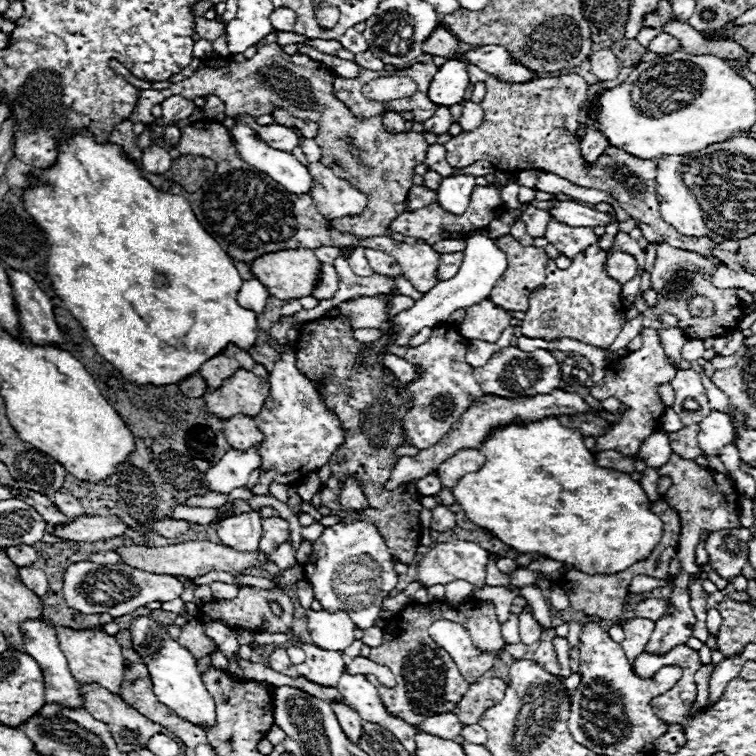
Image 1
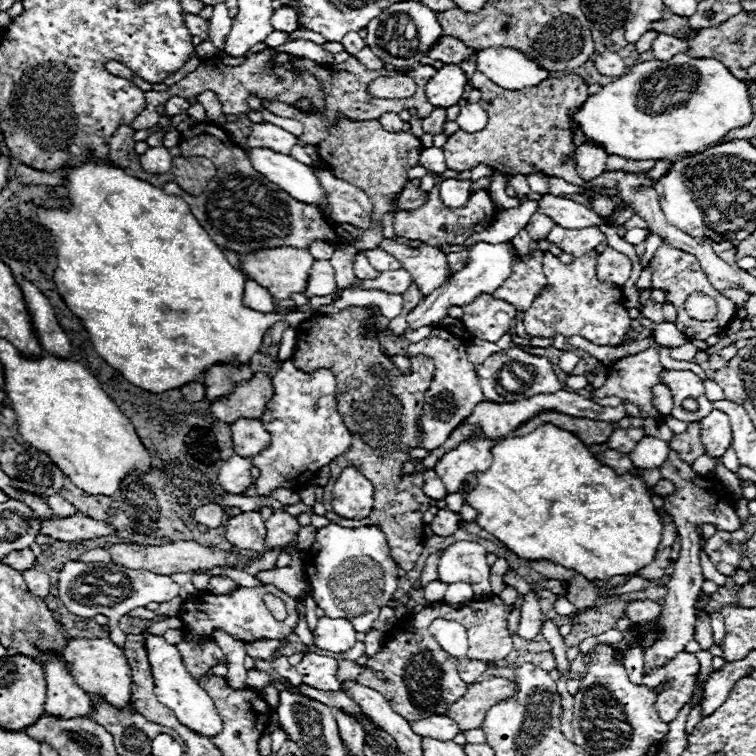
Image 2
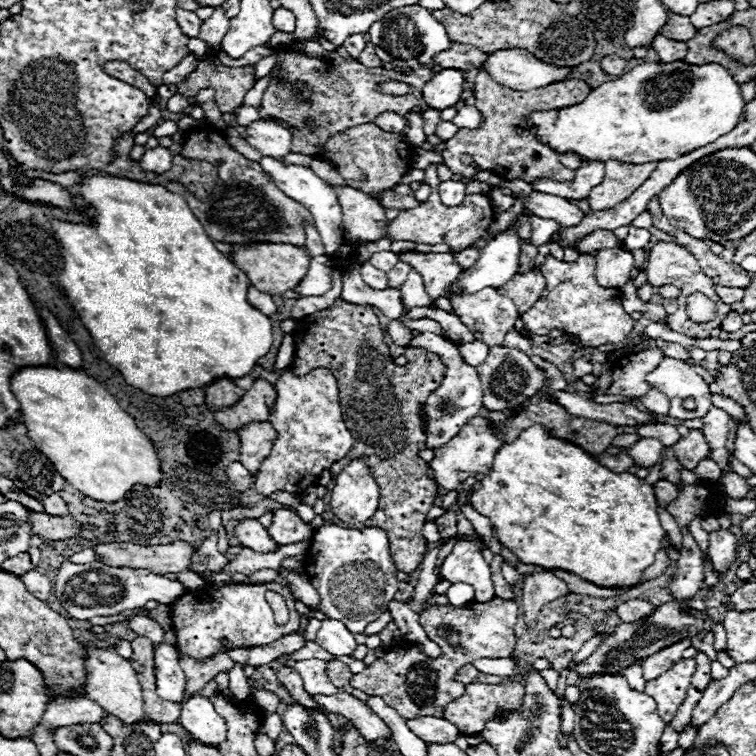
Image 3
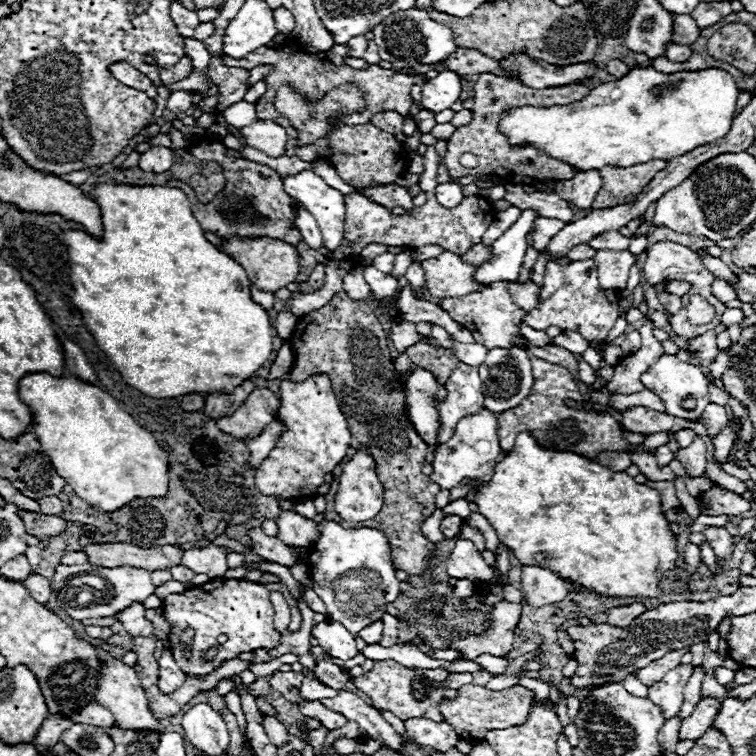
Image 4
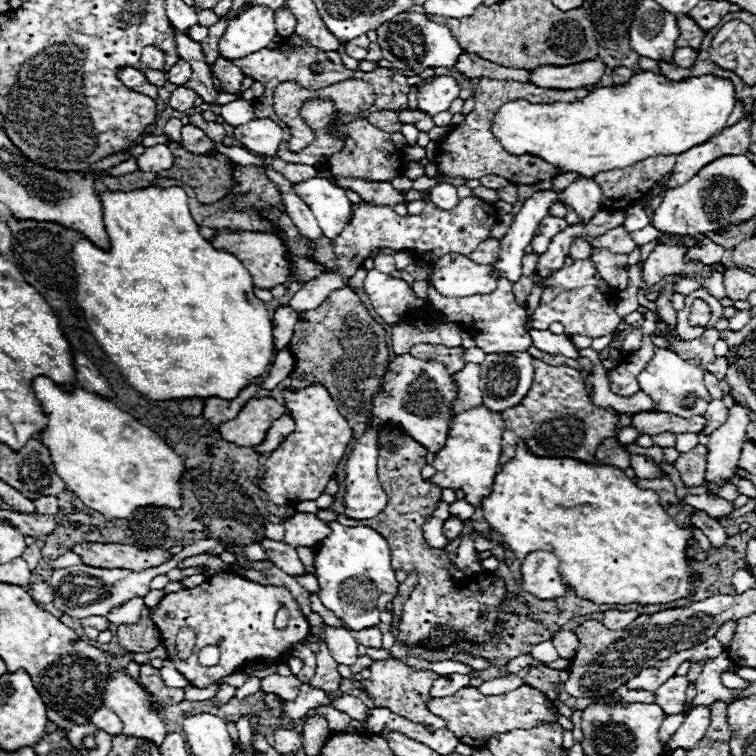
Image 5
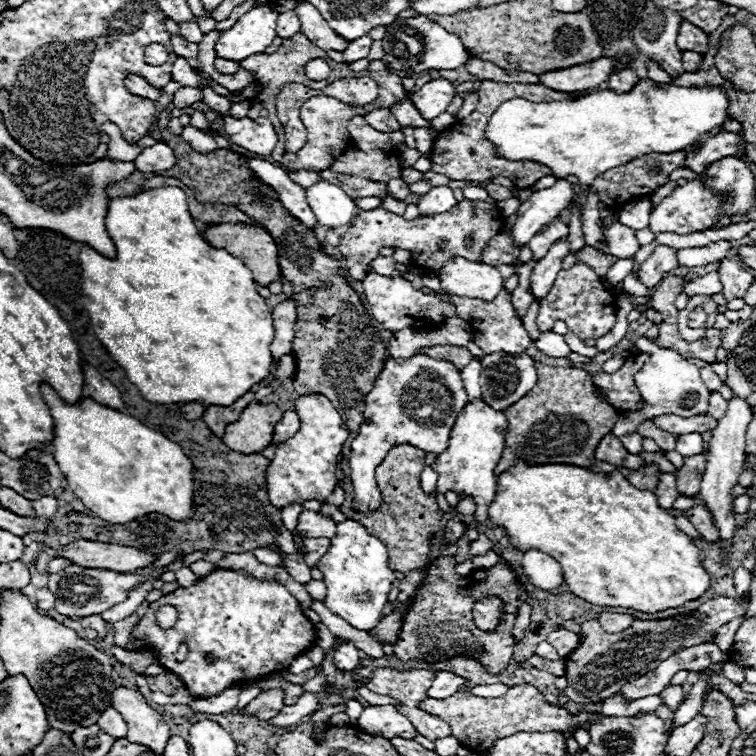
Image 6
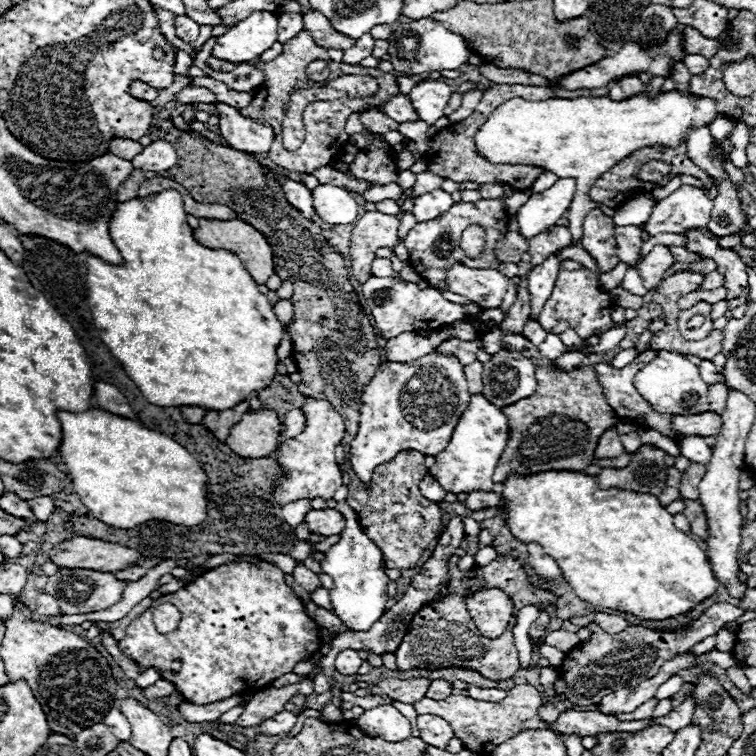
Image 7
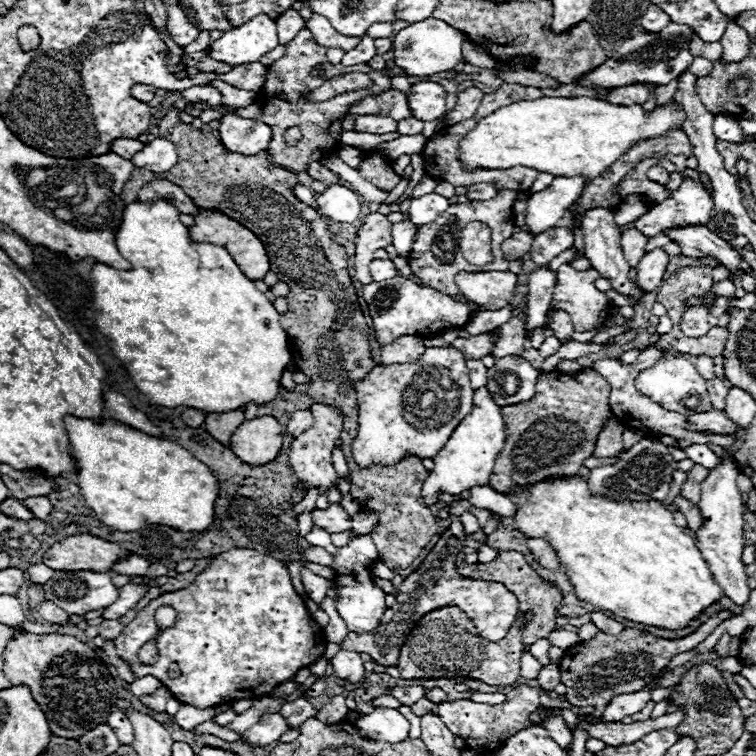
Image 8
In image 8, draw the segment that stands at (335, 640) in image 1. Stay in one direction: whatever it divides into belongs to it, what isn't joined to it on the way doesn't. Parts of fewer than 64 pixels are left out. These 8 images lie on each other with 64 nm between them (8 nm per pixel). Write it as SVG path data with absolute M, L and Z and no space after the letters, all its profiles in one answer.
M340 650L332 660L332 674L338 678L344 678L350 684L364 684L366 682L366 672L364 672L364 662L358 652L352 650Z

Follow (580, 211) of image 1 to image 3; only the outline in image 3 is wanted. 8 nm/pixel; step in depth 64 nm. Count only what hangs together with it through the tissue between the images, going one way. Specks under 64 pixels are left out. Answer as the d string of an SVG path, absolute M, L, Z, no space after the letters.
M530 192L530 196L524 200L524 208L530 210L532 214L540 218L550 218L562 224L562 228L576 226L584 214L574 206L570 200L564 200L554 194L544 194L544 192Z

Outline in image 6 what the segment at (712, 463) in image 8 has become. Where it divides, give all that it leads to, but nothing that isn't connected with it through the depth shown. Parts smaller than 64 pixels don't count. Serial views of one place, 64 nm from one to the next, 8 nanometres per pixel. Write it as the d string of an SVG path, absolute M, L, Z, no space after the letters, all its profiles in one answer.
M686 434L678 436L676 452L682 456L692 456L692 454L706 454L706 448L702 446L702 436L700 434Z

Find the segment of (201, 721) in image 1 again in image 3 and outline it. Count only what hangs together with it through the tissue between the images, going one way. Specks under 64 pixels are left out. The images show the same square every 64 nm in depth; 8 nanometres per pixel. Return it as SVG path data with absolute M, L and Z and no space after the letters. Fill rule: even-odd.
M170 644L156 646L154 652L154 664L156 664L156 692L162 700L178 702L182 698L186 676L178 664L176 648ZM194 694L188 702L182 704L182 714L178 722L200 744L218 748L226 740L224 718L214 710L210 700L198 694Z

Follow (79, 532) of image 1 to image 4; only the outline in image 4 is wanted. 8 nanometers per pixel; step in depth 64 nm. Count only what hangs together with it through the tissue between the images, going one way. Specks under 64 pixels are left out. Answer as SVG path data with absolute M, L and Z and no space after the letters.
M20 512L18 516L24 522L26 532L36 538L50 538L66 528L66 522L60 516L44 516L42 512Z

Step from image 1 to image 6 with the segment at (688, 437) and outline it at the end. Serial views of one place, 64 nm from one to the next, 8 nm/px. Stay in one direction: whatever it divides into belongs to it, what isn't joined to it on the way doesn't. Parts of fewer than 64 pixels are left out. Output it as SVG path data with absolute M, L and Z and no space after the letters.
M702 454L684 458L684 466L678 470L678 492L682 496L698 496L704 470L706 470L706 458Z

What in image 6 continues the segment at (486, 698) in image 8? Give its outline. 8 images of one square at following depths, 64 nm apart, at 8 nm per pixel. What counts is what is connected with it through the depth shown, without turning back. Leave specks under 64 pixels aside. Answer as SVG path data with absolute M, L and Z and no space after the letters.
M486 684L486 686L474 686L470 692L474 696L482 696L482 698L496 698L496 696L504 696L508 692L508 686L504 686L504 684Z

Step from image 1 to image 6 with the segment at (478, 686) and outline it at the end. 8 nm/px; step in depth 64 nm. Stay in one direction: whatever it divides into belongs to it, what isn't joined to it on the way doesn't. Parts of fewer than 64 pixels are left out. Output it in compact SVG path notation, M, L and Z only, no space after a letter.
M530 684L514 686L510 688L502 698L478 698L472 696L470 692L456 692L450 698L436 700L436 698L426 698L420 702L420 710L432 712L434 716L440 716L446 720L452 728L452 736L456 736L464 746L476 748L472 752L486 754L492 744L500 738L508 738L520 730L550 730L550 732L576 732L578 728L588 728L588 724L594 722L592 712L578 712L572 714L566 708L556 708L544 700L544 696L538 692L538 688Z

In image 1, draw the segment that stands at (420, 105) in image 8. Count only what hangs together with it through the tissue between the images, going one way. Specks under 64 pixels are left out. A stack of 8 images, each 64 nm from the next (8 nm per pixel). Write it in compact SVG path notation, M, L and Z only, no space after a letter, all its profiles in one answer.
M446 60L428 86L428 98L438 106L454 106L464 100L468 86L466 66L460 60Z

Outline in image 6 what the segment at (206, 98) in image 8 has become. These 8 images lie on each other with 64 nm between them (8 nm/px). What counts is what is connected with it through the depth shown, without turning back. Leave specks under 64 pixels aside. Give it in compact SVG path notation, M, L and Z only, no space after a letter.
M184 86L184 88L180 88L176 94L174 94L174 104L178 106L178 108L184 108L184 106L190 106L190 104L194 104L194 102L202 102L204 100L204 92L200 90L200 88L188 88L188 86Z

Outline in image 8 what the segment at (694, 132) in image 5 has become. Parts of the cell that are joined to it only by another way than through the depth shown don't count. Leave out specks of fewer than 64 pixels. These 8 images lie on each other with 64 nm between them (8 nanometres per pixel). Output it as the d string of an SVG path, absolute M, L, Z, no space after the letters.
M542 96L532 102L514 102L510 106L502 106L500 110L492 112L490 116L482 118L474 130L470 130L458 144L458 160L466 170L476 168L514 168L514 166L528 166L538 172L548 172L554 176L584 176L588 182L600 176L608 166L612 166L620 154L624 154L630 146L640 140L654 138L666 134L672 126L682 124L684 112L670 102L668 106L656 108L652 114L644 114L642 106L614 106L606 100L598 98L548 98Z

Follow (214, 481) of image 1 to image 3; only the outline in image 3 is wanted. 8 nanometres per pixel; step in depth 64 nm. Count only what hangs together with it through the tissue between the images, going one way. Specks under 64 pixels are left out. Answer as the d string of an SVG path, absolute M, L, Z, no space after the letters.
M240 462L230 464L230 466L228 466L228 470L226 470L226 474L230 476L232 488L236 488L236 490L240 490L240 492L248 490L248 488L252 486L252 482L254 482L252 474L250 474L250 472L240 464Z

